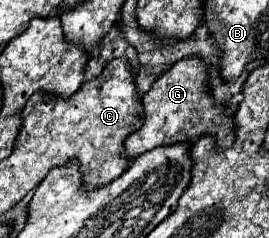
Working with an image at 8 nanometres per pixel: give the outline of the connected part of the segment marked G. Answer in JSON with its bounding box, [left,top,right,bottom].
[124,59,234,159]

